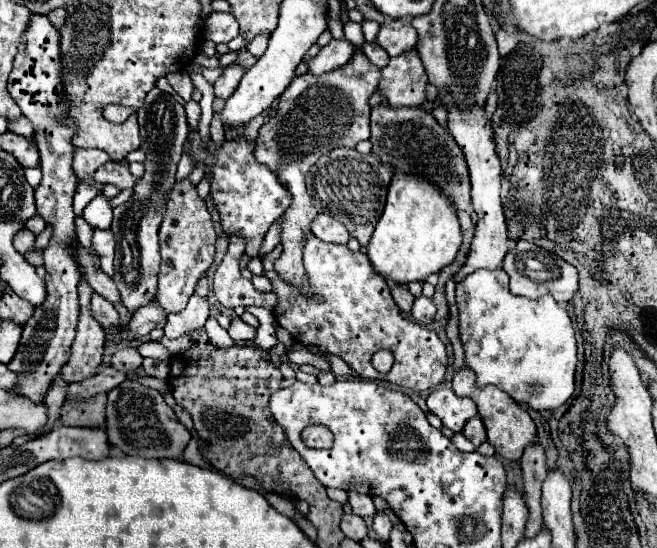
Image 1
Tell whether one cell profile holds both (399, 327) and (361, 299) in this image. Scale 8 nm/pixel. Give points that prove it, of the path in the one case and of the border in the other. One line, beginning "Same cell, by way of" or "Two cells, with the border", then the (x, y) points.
Same cell, by way of (383, 311)

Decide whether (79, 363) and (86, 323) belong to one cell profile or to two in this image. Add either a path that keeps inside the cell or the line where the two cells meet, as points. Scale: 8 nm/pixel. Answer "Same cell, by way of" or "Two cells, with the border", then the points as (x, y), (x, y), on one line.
Same cell, by way of (79, 362)

